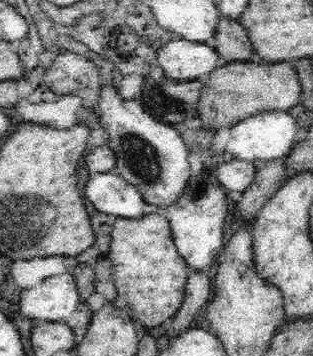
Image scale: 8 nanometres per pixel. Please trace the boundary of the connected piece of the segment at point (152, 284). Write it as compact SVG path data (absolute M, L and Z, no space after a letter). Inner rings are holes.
M147 214L144 217L141 217L141 219L117 217L113 224L113 229L111 230L112 241L110 243L109 254L106 255L106 258L111 262L112 268L115 269L115 271L112 271L112 280L115 283L115 287L117 287L116 290L119 291L119 302L125 305L133 321L141 323L143 326L147 327L147 329L150 327L166 326L169 323L169 320L173 318L173 315L177 315L179 307L181 307L181 303L183 303L183 295L185 295L183 289L185 289L185 281L187 281L187 261L177 253L171 235L172 231L170 230L169 221L165 217L156 214Z

